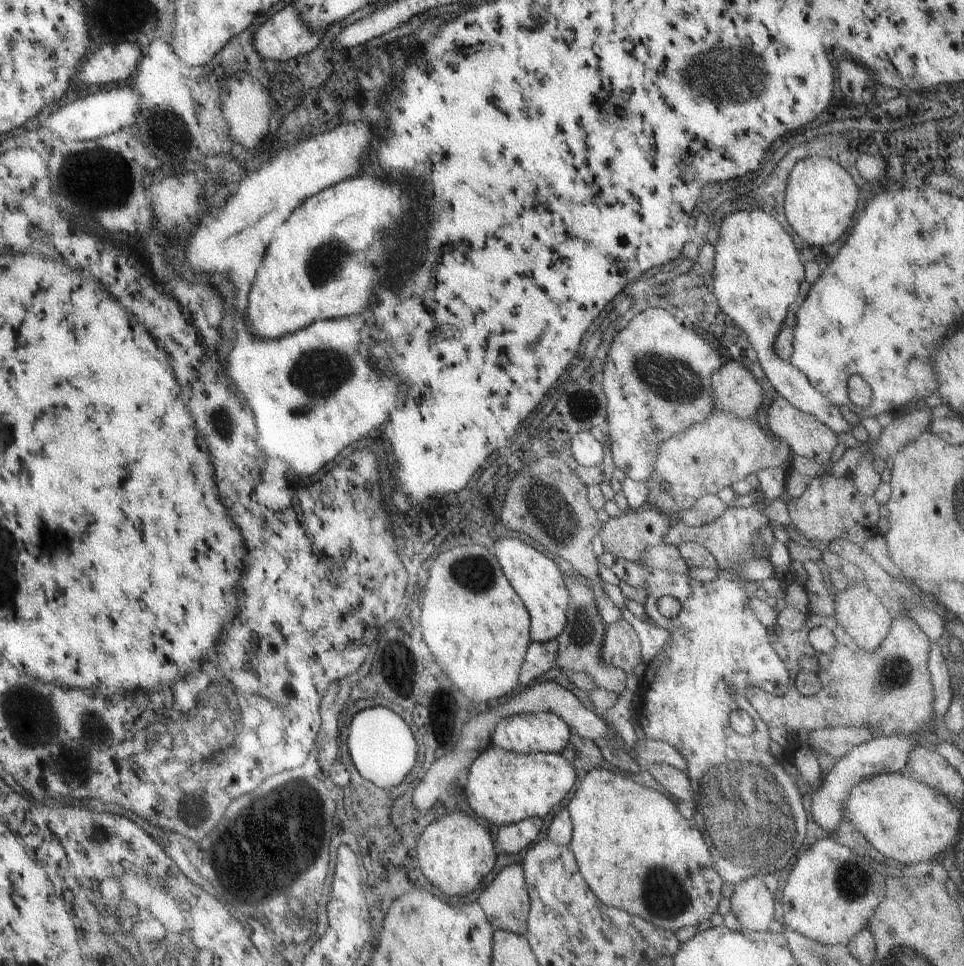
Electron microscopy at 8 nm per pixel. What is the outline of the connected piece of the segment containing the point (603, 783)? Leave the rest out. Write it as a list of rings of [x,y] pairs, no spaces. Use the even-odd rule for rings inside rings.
[[[597,767],[588,770],[587,774],[583,776],[583,780],[580,780],[576,788],[571,791],[566,809],[572,824],[570,841],[566,847],[574,856],[579,874],[591,889],[591,892],[599,899],[599,902],[608,907],[624,910],[632,915],[639,915],[656,927],[668,931],[675,931],[677,928],[683,928],[683,926],[696,926],[702,920],[709,919],[716,912],[716,906],[719,899],[722,898],[720,893],[722,880],[713,868],[710,852],[700,835],[699,829],[692,823],[692,820],[685,819],[677,811],[676,805],[666,795],[663,796],[658,790],[651,787],[635,783],[629,775],[622,778],[617,774],[614,775],[605,769]]]

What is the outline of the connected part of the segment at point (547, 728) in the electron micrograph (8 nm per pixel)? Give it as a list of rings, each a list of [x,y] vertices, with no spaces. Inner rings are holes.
[[[552,712],[521,713],[502,718],[493,727],[491,745],[514,753],[558,753],[570,740],[570,729],[558,715]]]

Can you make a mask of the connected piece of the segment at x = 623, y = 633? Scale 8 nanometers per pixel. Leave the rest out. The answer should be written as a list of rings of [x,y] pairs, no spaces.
[[[622,616],[605,626],[599,656],[605,664],[621,669],[625,676],[640,663],[637,635]]]

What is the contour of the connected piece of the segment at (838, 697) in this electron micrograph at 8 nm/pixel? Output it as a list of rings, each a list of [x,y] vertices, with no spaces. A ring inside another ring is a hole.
[[[807,609],[803,615],[805,616],[803,624],[796,631],[783,630],[776,622],[766,628],[768,643],[779,660],[783,661],[788,672],[789,680],[785,693],[782,696],[773,696],[753,686],[741,690],[748,703],[768,727],[780,727],[790,733],[792,730],[812,731],[821,727],[867,726],[872,729],[870,738],[874,739],[889,735],[908,735],[932,724],[934,716],[933,693],[928,673],[928,650],[931,640],[909,617],[893,618],[886,635],[877,648],[873,652],[867,652],[860,650],[852,642],[850,636],[840,628],[839,623],[836,623],[832,614],[819,616]],[[813,625],[821,625],[830,630],[835,638],[831,652],[824,654],[811,648],[809,641],[807,641],[807,632],[811,630]],[[804,656],[812,656],[817,662],[815,674],[819,678],[820,688],[812,696],[801,695],[794,685],[795,676],[799,672],[799,661]]]

